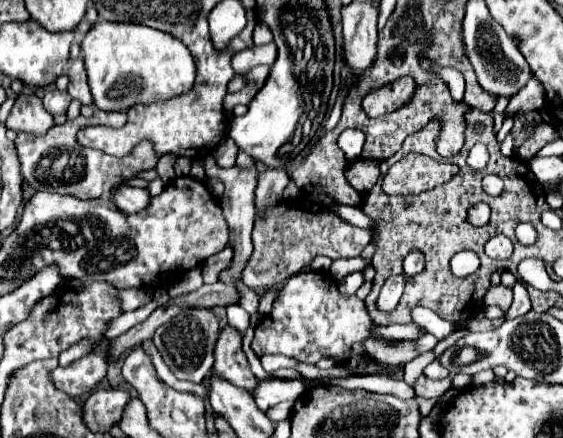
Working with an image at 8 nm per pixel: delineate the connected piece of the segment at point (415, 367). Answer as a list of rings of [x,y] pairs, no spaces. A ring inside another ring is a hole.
[[[425,352],[425,354],[417,356],[415,360],[411,360],[411,362],[405,366],[405,382],[407,382],[409,386],[415,386],[417,378],[419,378],[421,372],[423,372],[423,368],[425,368],[433,358],[435,358],[433,352]]]

